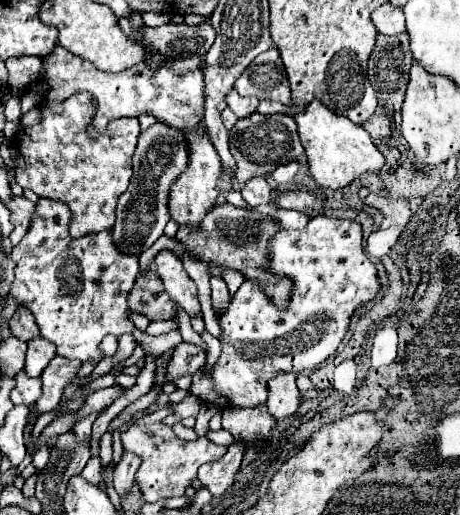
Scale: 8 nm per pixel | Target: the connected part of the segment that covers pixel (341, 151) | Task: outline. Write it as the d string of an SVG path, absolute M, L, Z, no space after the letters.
M312 100L306 104L304 112L292 114L298 124L300 142L306 150L310 174L314 180L324 188L344 188L348 186L356 176L362 172L378 172L384 164L382 152L374 146L366 130L354 122L350 122L346 116L338 116L330 108L326 108L320 100Z

